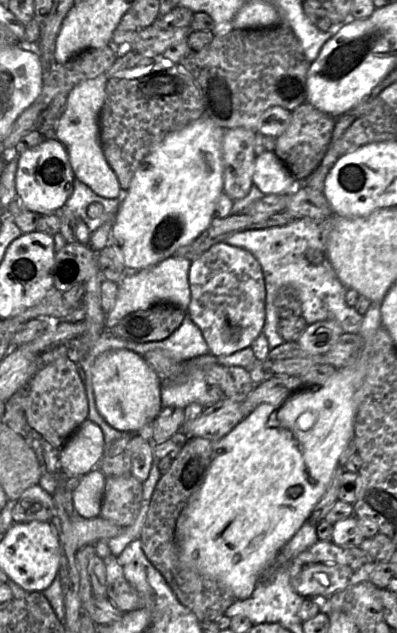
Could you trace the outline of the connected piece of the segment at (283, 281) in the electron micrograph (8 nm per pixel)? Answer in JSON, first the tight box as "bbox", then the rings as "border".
{"bbox":[225,217,364,349],"border":[[[309,217],[297,219],[288,225],[273,226],[263,229],[240,231],[230,235],[225,242],[251,252],[260,263],[266,286],[266,319],[262,334],[267,338],[272,349],[283,344],[285,340],[278,331],[280,319],[275,300],[283,285],[294,286],[301,294],[302,317],[308,324],[323,320],[333,320],[340,324],[344,333],[358,333],[364,316],[346,302],[348,288],[341,282],[327,255],[328,220],[313,220]]]}

